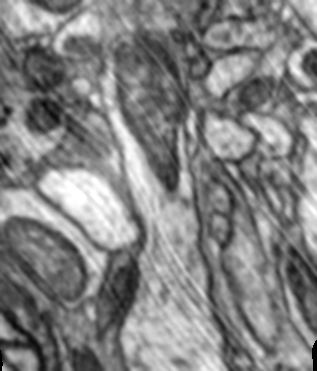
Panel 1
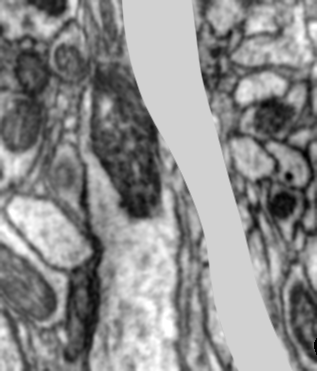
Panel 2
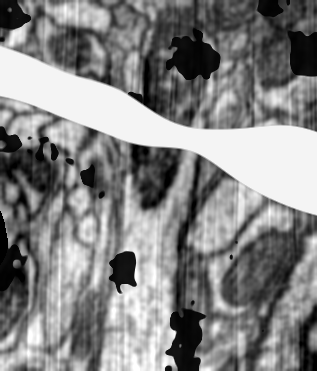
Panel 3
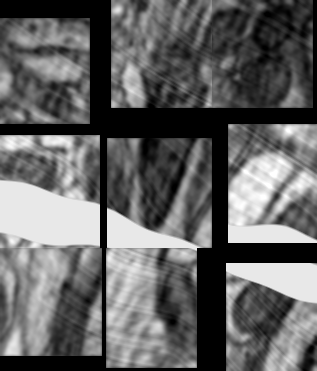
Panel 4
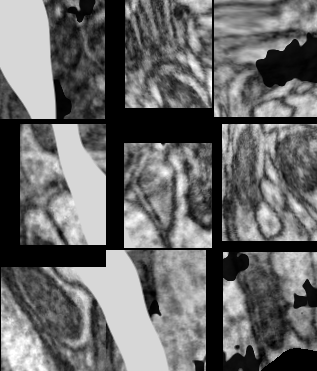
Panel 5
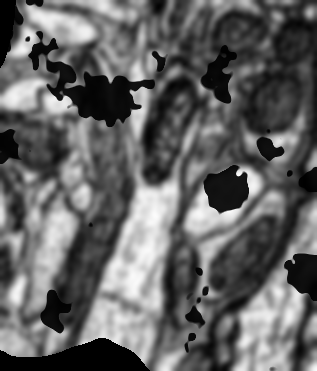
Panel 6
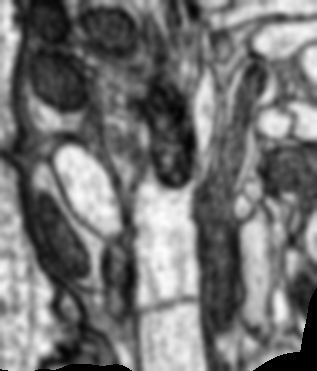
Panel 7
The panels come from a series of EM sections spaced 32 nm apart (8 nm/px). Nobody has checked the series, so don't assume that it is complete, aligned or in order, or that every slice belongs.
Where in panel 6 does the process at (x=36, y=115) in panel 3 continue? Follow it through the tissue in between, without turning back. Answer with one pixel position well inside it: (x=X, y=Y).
(x=21, y=98)

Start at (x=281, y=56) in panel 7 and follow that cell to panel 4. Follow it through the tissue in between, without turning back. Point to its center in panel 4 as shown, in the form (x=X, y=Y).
(x=55, y=68)

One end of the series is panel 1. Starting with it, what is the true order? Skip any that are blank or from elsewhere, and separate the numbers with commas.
1, 2, 3, 4, 5, 6, 7

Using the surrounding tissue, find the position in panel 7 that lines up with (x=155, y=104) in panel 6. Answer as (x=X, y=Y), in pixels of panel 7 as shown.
(x=187, y=110)

